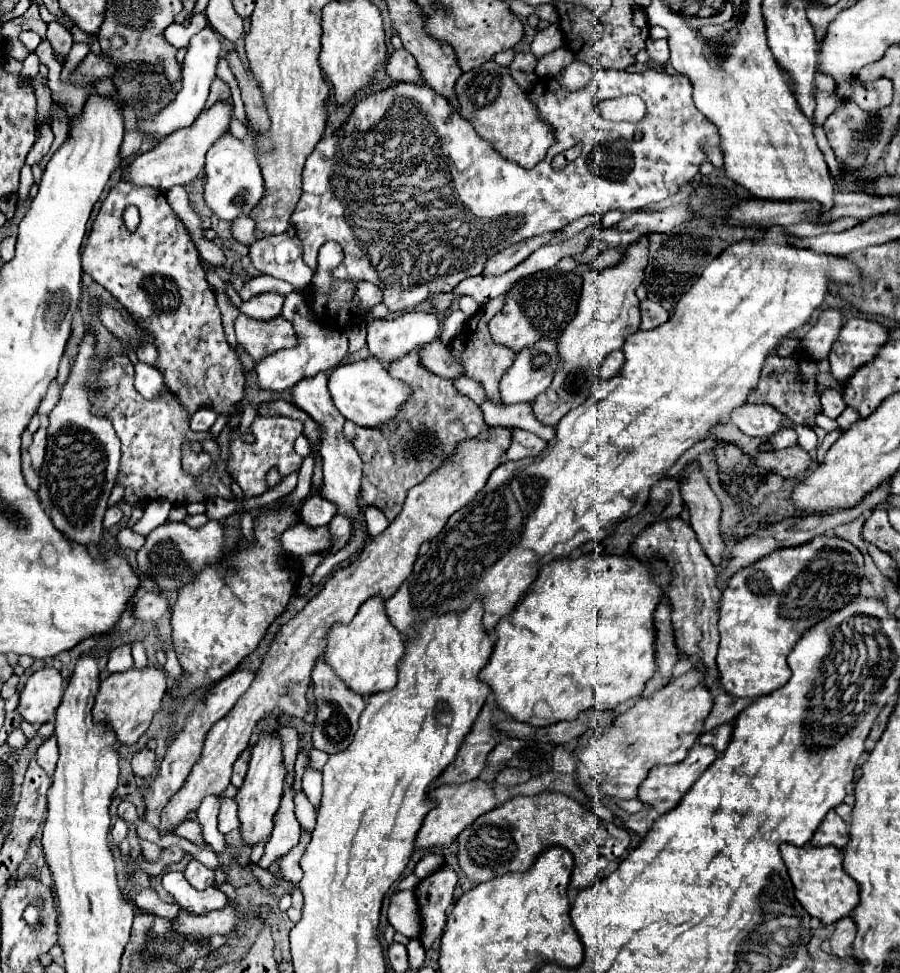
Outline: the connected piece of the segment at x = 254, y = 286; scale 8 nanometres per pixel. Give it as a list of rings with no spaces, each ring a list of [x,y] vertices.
[[[259,275],[259,277],[251,277],[245,281],[245,285],[241,287],[241,291],[237,291],[237,295],[241,297],[241,301],[247,301],[259,293],[265,293],[265,291],[277,291],[277,293],[291,293],[295,291],[293,285],[281,281],[281,279],[273,279],[269,275]]]

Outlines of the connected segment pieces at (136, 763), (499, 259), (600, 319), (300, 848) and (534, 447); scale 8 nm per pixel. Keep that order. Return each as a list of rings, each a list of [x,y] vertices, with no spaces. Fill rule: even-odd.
[[[147,747],[139,749],[139,753],[133,755],[133,759],[131,759],[131,767],[133,767],[135,775],[149,777],[155,771],[155,753]]]
[[[543,233],[543,235],[537,235],[533,239],[525,239],[521,243],[515,243],[513,247],[503,249],[501,253],[493,255],[487,261],[487,265],[483,269],[483,275],[503,275],[503,273],[507,273],[509,269],[513,269],[521,261],[525,261],[533,251],[537,251],[543,245],[547,245],[555,235],[557,233]]]
[[[643,237],[639,239],[639,243],[627,247],[627,255],[619,265],[583,275],[581,303],[577,307],[577,315],[573,317],[573,323],[569,323],[561,333],[561,337],[557,339],[559,363],[557,363],[555,379],[549,385],[549,389],[541,393],[531,405],[533,415],[539,423],[555,427],[565,413],[569,413],[573,407],[583,403],[589,397],[589,391],[593,391],[593,383],[601,381],[599,367],[603,359],[611,351],[615,351],[615,347],[621,349],[625,339],[639,329],[641,317],[639,317],[639,299],[635,295],[635,289],[645,279],[643,269],[647,265],[647,251],[649,251],[649,241]]]
[[[301,829],[301,839],[299,839],[299,843],[297,843],[285,857],[281,857],[281,861],[279,861],[281,879],[291,881],[291,883],[295,883],[295,885],[301,881],[303,871],[301,871],[301,867],[299,867],[299,859],[303,857],[303,851],[305,851],[309,839],[311,839],[311,833],[305,831],[305,829]]]
[[[517,429],[513,431],[513,441],[511,441],[511,447],[507,449],[507,459],[517,461],[525,457],[537,457],[545,447],[547,447],[547,441],[539,439],[529,431]]]

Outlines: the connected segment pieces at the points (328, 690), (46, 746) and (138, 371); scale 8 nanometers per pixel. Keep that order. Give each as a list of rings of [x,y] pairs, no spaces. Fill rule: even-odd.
[[[323,657],[317,659],[317,665],[313,669],[313,689],[315,689],[315,703],[317,703],[317,713],[315,713],[315,723],[311,731],[313,747],[319,751],[325,751],[329,755],[345,751],[349,743],[353,741],[353,735],[357,731],[357,721],[361,711],[365,709],[365,701],[361,695],[353,693],[335,673],[333,669],[325,663]]]
[[[49,737],[49,739],[39,747],[39,751],[37,751],[37,763],[45,769],[47,775],[53,775],[55,765],[57,765],[57,755],[59,755],[59,751],[57,751],[57,741],[55,741],[55,737]]]
[[[137,363],[135,365],[135,389],[143,397],[147,397],[147,399],[159,397],[163,385],[165,385],[165,381],[155,367],[151,367],[147,363]]]

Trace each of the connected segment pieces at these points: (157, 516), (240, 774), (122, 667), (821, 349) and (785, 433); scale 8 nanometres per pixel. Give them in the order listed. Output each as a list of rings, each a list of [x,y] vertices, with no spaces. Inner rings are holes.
[[[167,499],[151,501],[151,503],[144,508],[143,517],[132,526],[132,529],[137,534],[147,536],[153,529],[159,527],[161,523],[167,521],[171,507],[173,507],[173,505],[171,505]]]
[[[245,749],[239,755],[239,759],[235,761],[235,765],[233,765],[233,781],[231,781],[235,787],[241,787],[243,779],[245,779],[245,773],[247,773],[247,767],[249,767],[249,759],[251,759],[251,751]]]
[[[121,645],[121,647],[113,649],[113,651],[111,651],[111,655],[109,655],[109,663],[107,663],[107,669],[109,669],[109,673],[127,671],[129,667],[133,667],[131,645]]]
[[[827,309],[827,313],[819,315],[815,327],[801,341],[807,355],[811,355],[813,361],[821,361],[829,355],[833,341],[839,337],[841,325],[843,325],[841,309]]]
[[[781,429],[771,437],[771,445],[775,449],[785,449],[797,445],[797,433],[793,429]]]

